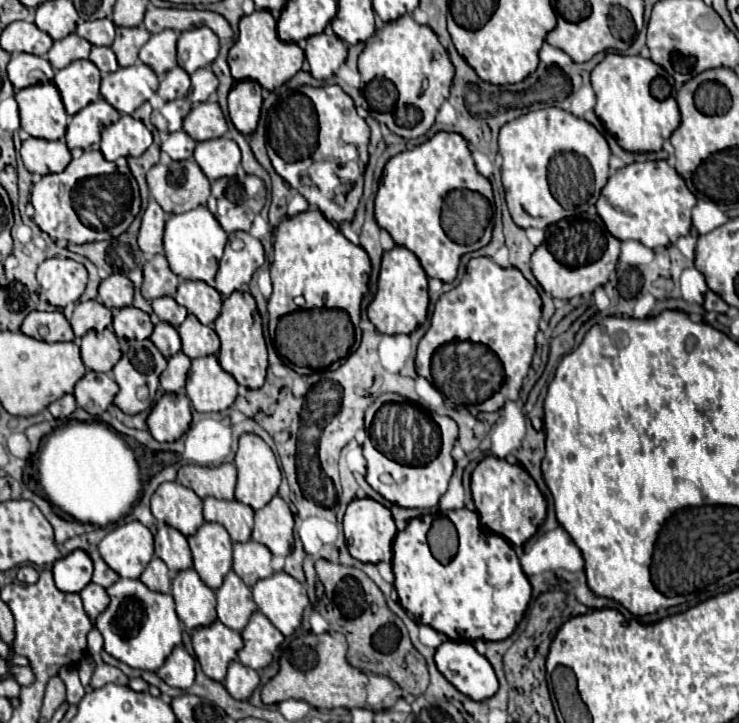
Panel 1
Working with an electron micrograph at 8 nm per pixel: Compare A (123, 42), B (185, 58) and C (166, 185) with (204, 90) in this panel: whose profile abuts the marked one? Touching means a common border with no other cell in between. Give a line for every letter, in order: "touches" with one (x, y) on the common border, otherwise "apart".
A: apart
B: touches (200, 68)
C: apart

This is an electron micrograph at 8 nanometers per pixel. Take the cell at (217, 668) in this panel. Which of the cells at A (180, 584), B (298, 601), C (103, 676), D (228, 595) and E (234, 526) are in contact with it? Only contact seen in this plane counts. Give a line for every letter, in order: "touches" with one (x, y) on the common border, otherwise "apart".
A: touches (204, 626)
B: apart
C: apart
D: touches (228, 627)
E: apart

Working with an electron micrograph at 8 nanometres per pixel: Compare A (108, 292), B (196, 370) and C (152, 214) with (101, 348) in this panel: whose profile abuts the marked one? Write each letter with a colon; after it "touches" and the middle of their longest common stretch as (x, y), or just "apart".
A: apart
B: apart
C: apart

